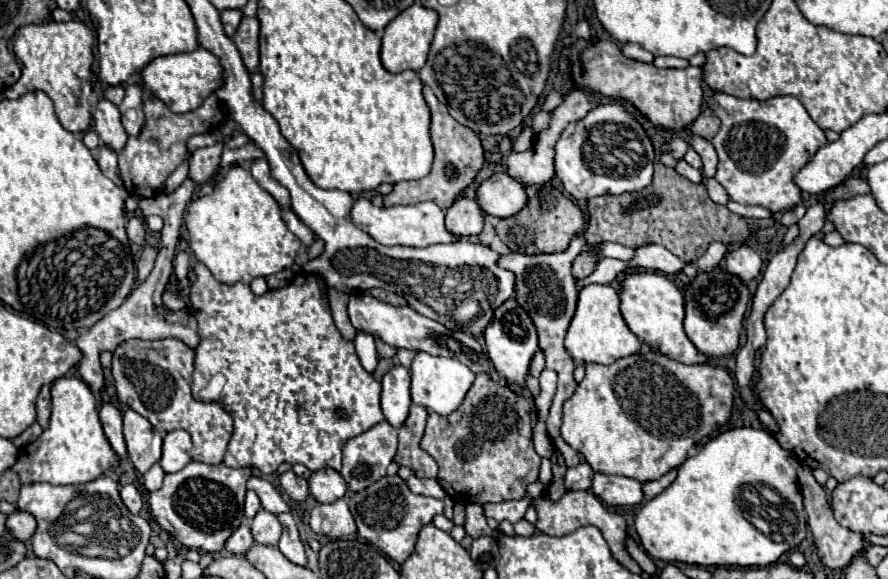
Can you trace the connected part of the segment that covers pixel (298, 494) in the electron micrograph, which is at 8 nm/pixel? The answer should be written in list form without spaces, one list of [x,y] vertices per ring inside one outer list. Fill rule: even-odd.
[[[293,471],[281,475],[281,487],[293,501],[305,501],[309,495],[309,483],[303,477],[297,477]]]

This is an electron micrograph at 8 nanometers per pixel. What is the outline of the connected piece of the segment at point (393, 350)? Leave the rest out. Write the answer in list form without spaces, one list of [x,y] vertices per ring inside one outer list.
[[[375,335],[375,343],[377,343],[377,355],[381,359],[391,359],[391,357],[397,355],[397,347],[391,347],[391,345],[383,343],[383,339],[379,339],[377,335]]]

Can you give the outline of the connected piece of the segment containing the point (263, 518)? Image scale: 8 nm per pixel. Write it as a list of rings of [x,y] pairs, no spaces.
[[[259,511],[253,519],[251,519],[251,533],[253,539],[261,545],[277,545],[279,535],[281,535],[281,523],[277,519],[277,515],[271,515],[269,511]]]

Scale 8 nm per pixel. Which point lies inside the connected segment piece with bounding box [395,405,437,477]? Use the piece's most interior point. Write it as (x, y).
(410, 453)

